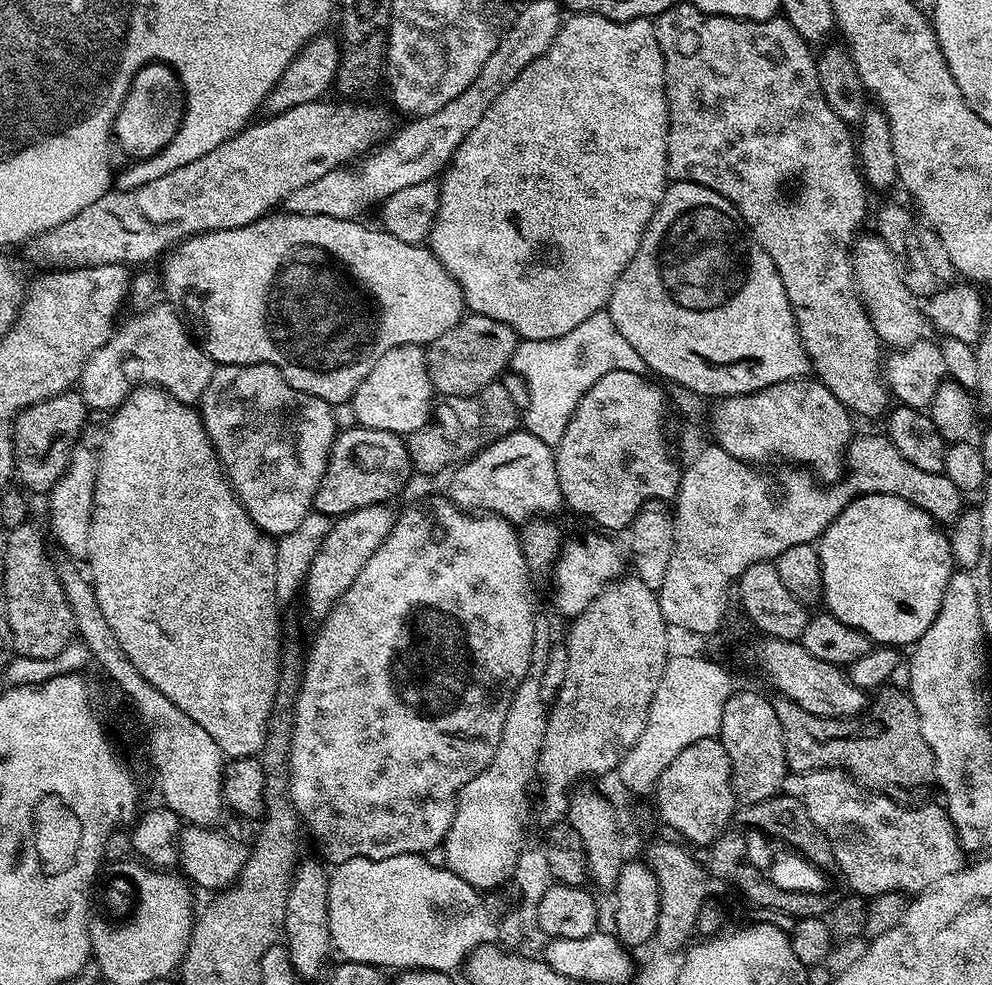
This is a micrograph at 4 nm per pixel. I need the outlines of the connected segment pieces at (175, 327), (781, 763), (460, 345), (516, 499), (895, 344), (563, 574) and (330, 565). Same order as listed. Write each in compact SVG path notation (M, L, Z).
M171 303L145 307L133 320L113 331L112 337L84 363L78 391L89 409L107 413L120 407L131 392L141 386L162 388L178 402L199 405L214 371L214 361L199 343L188 337L180 316Z
M733 691L722 711L721 726L718 739L730 758L732 767L732 790L736 794L737 801L745 805L754 806L763 800L769 800L781 791L784 779L790 776L788 763L786 762L786 746L782 738L782 726L780 725L780 713L777 705L772 705L760 692Z
M475 314L465 315L442 338L427 345L428 377L433 389L441 397L470 396L482 391L487 384L493 383L503 368L512 362L518 337L516 331L494 318Z
M525 430L495 440L460 464L448 484L447 499L469 514L491 514L520 526L539 512L562 508L554 448Z
M879 234L871 235L861 235L852 245L852 273L856 276L856 289L860 292L860 299L870 306L868 316L881 345L892 350L908 348L923 337L920 335L926 329L926 316L921 305L920 308L916 305L919 304L918 297L906 290L902 274L898 274L898 262L894 262L894 254L890 254L890 246L886 246Z
M598 534L602 536L588 536L585 538L585 540L568 540L565 539L563 543L561 543L560 546L560 555L556 558L556 563L554 567L551 569L550 577L552 576L552 604L554 607L557 608L558 611L561 612L562 615L568 616L567 618L575 618L583 614L583 612L586 610L588 606L590 606L590 602L594 602L594 598L598 598L598 594L602 594L602 590L604 588L607 588L609 584L612 583L613 580L619 580L621 579L622 573L625 571L624 568L624 562L626 566L626 560L623 556L620 557L620 552L618 549L616 549L616 544L612 540L607 540L607 535L604 534Z
M388 504L366 506L347 512L331 525L304 578L302 599L304 598L304 608L308 611L310 619L316 620L315 622L324 621L331 614L336 603L346 594L348 588L354 586L354 580L358 578L358 574L362 574L366 562L374 558L376 551L392 533L397 513L391 512L390 509Z

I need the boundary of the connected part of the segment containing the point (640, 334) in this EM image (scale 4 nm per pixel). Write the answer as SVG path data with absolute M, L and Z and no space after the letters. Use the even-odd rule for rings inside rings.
M677 180L669 183L665 188L662 202L658 202L658 206L642 234L642 242L638 246L630 266L626 266L626 270L622 270L622 274L610 294L606 311L613 320L614 326L617 327L618 333L622 334L622 338L634 346L635 353L643 359L649 373L655 374L661 381L688 387L692 392L705 398L711 397L710 395L720 395L720 398L744 398L749 394L761 392L769 385L775 386L787 380L799 380L807 377L810 372L808 355L804 350L804 343L800 341L800 331L796 325L790 302L786 298L786 286L782 286L782 278L778 274L770 254L766 254L766 250L762 250L762 246L749 235L744 227L744 220L729 200L722 198L722 194L689 180ZM739 360L751 360L754 364L761 364L768 371L768 380L764 376L739 376L736 372L716 372L716 364L736 364Z

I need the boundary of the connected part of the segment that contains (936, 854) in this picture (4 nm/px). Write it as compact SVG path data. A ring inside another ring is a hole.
M820 768L817 772L807 773L803 780L804 785L798 789L798 795L804 802L806 814L826 836L827 842L830 842L840 867L839 875L852 887L849 889L855 895L871 898L880 896L883 892L919 894L935 888L950 874L965 867L966 853L961 848L956 831L948 821L947 811L943 807L935 808L928 804L925 808L903 808L891 800L891 795L865 790L854 782L849 773L838 768Z

